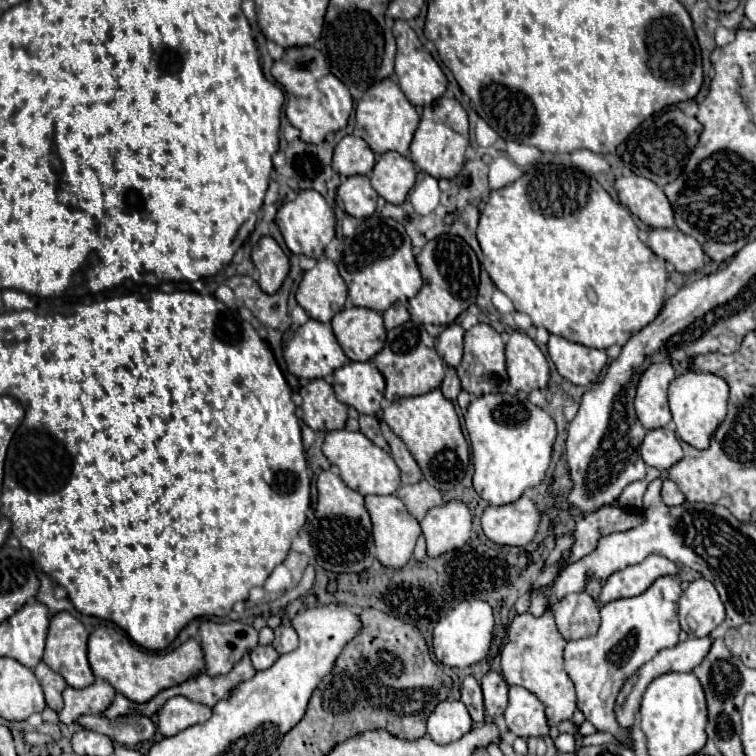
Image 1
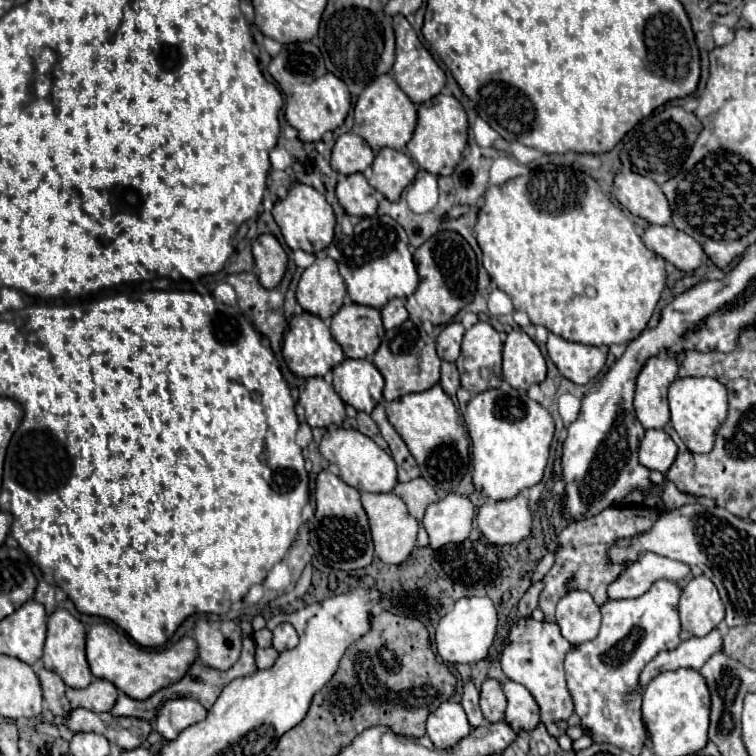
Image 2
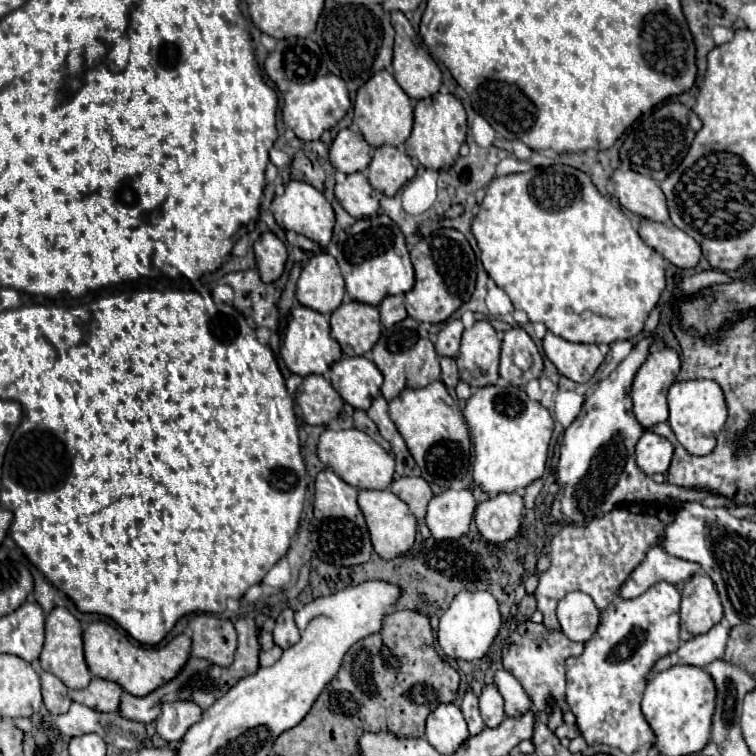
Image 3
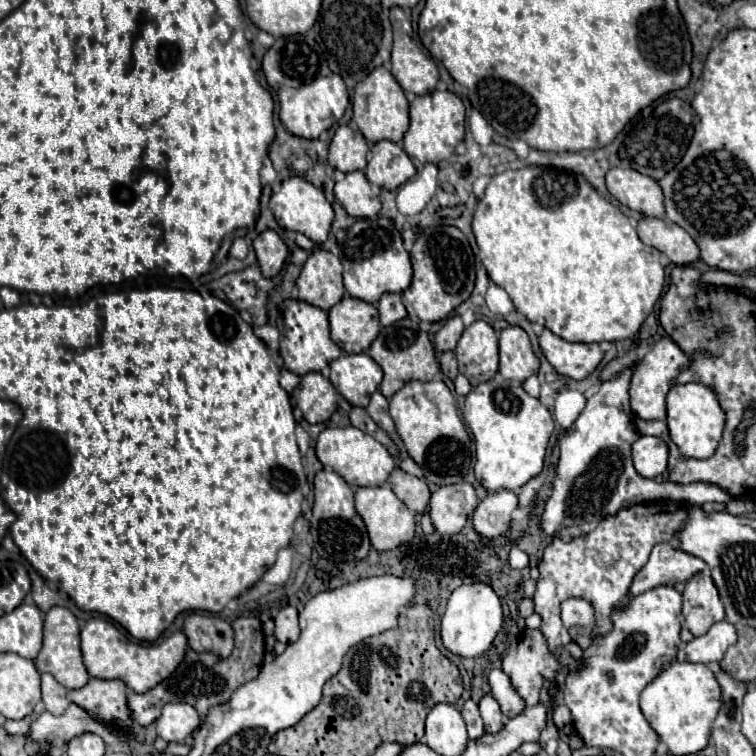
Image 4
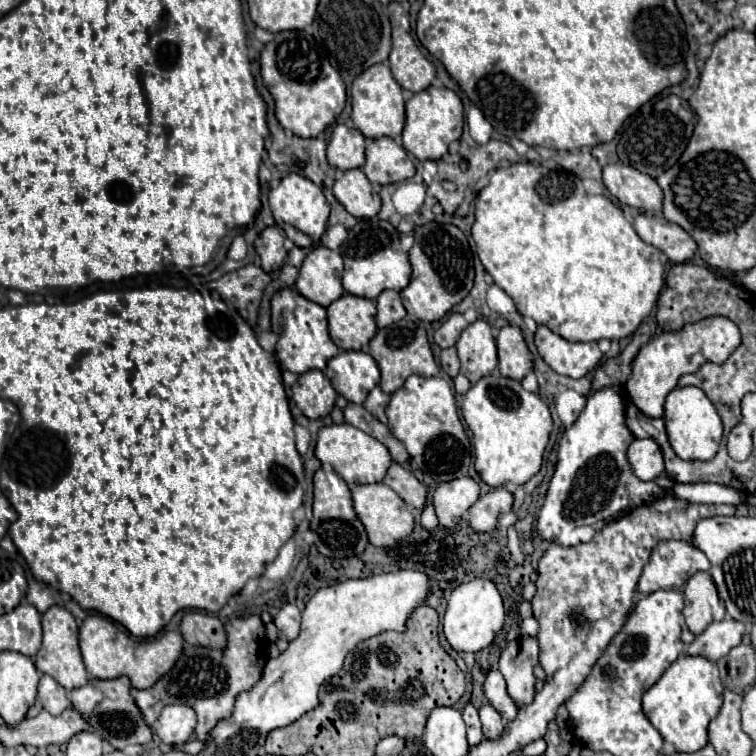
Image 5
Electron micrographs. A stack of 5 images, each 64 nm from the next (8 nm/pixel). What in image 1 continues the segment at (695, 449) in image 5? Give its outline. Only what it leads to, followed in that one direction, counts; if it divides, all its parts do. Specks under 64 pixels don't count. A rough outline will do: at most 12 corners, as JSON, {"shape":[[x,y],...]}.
{"shape":[[684,372],[668,400],[676,434],[706,450],[726,416],[728,384]]}

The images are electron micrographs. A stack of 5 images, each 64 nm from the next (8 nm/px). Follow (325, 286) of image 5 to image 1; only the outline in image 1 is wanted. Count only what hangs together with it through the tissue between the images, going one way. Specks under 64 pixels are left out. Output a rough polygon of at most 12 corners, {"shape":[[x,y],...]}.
{"shape":[[330,258],[306,270],[296,292],[314,320],[328,324],[348,288]]}

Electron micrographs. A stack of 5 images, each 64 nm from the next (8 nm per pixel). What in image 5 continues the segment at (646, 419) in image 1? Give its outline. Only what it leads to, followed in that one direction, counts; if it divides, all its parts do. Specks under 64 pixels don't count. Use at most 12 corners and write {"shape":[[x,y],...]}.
{"shape":[[708,316],[646,342],[624,388],[652,418],[682,374],[724,364],[738,326]]}

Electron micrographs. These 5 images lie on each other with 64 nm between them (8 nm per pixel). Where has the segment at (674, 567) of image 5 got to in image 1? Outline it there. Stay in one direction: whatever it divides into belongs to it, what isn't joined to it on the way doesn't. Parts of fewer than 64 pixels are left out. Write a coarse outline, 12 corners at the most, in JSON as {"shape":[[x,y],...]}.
{"shape":[[664,556],[614,572],[598,606],[646,592],[660,576],[678,576],[680,566]]}

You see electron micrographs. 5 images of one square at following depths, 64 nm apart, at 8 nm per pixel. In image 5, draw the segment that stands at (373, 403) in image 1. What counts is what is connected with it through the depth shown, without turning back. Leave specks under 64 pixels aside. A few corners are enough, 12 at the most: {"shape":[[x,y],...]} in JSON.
{"shape":[[364,350],[330,358],[334,390],[364,404],[380,382],[378,364]]}

